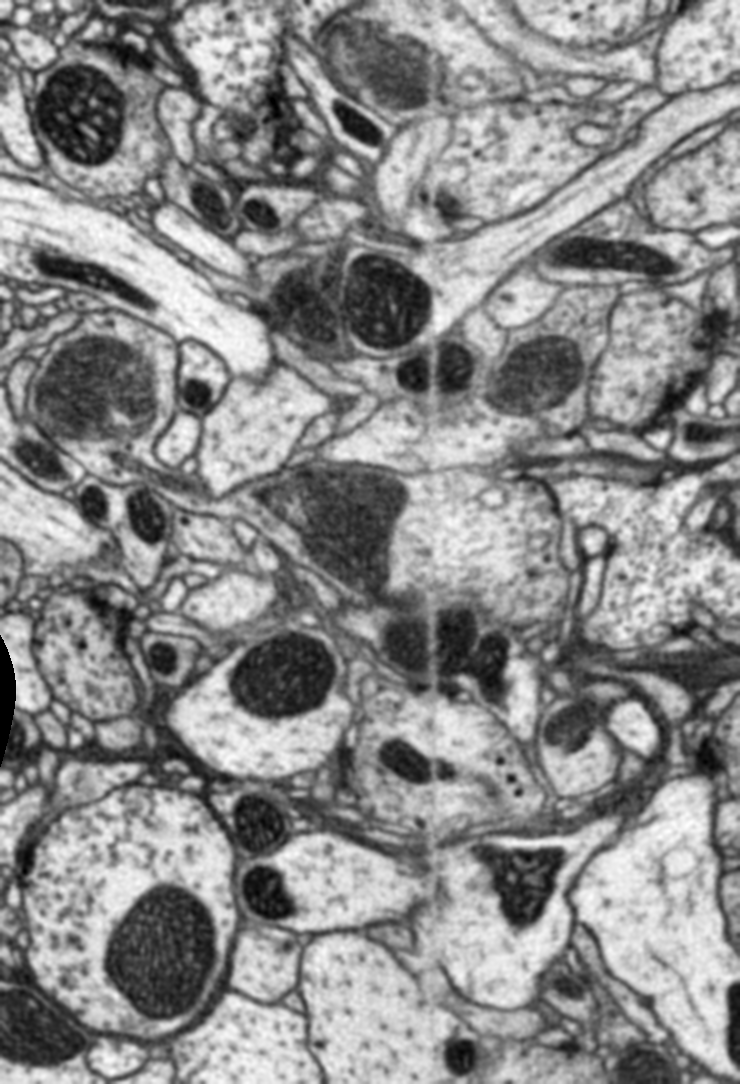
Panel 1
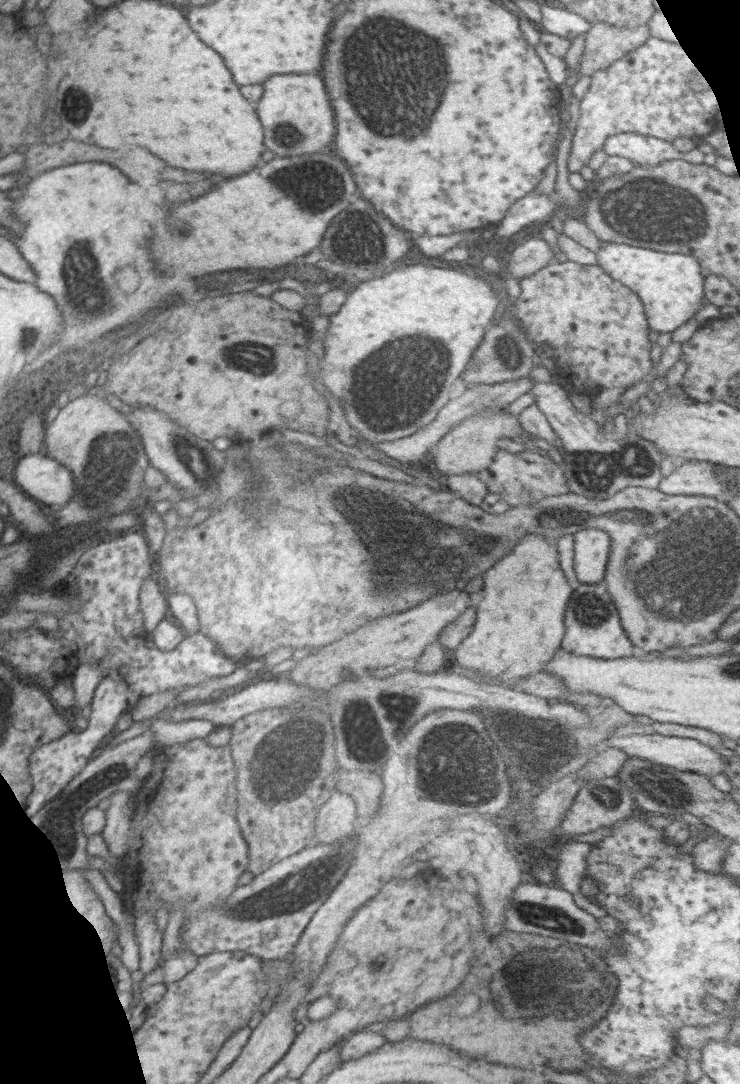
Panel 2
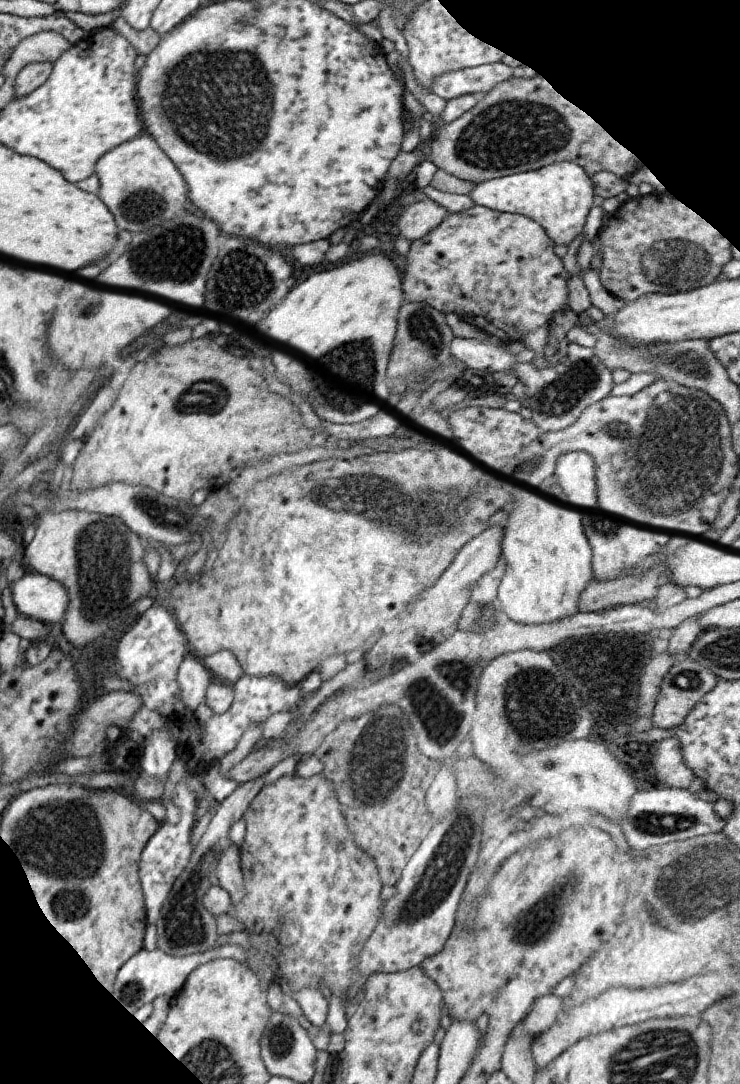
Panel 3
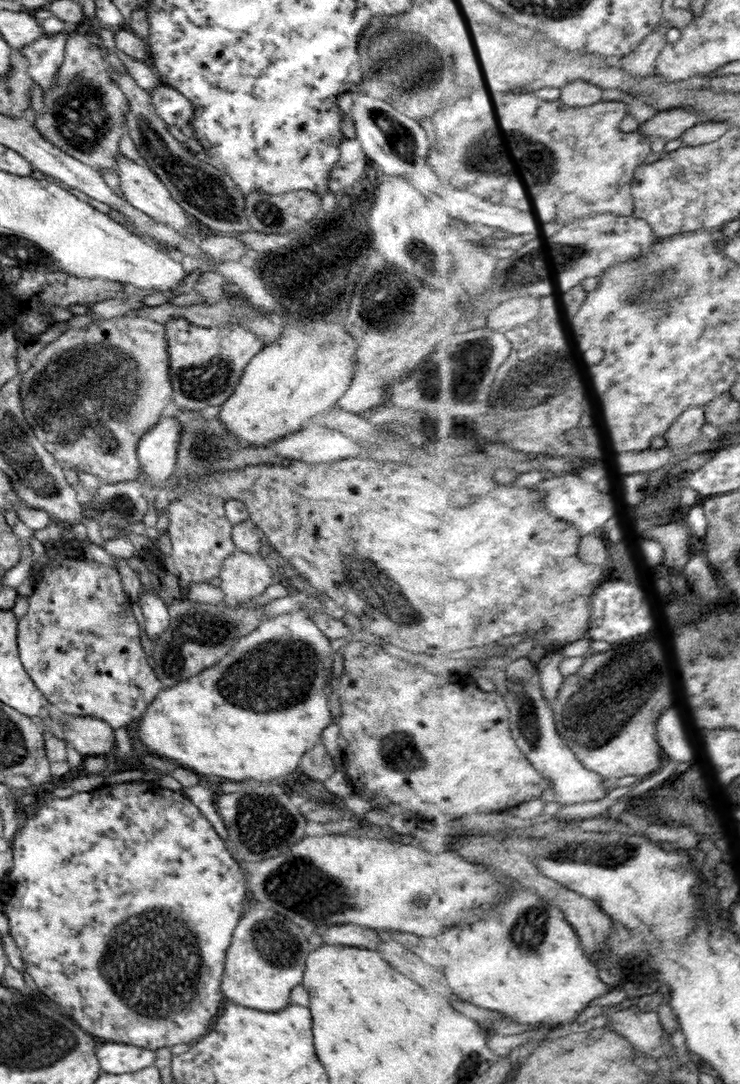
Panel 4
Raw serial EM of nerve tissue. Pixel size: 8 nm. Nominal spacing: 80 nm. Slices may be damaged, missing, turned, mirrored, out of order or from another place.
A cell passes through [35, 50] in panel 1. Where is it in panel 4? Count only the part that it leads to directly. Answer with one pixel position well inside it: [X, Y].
[19, 30]

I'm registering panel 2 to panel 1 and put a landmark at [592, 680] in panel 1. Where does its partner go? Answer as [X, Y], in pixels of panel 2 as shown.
[111, 506]

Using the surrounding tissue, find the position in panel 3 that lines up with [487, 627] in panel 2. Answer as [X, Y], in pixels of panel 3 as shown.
[515, 564]

